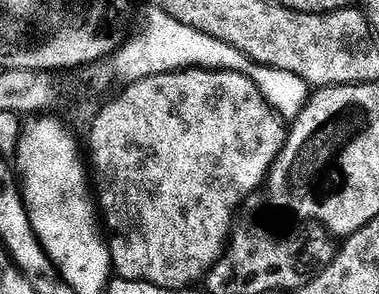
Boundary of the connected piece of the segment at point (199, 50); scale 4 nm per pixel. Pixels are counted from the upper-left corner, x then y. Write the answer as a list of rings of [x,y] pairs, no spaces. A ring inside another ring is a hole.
[[[184,25],[184,66],[186,69],[199,67],[201,63],[212,63],[209,71],[241,71],[242,74],[249,75],[258,85],[264,100],[285,121],[295,121],[310,98],[310,84],[302,77],[298,77],[294,73],[279,71],[273,67],[263,67],[250,57],[246,57],[238,49],[234,49],[226,41],[220,41],[217,37],[207,36],[198,29]]]

